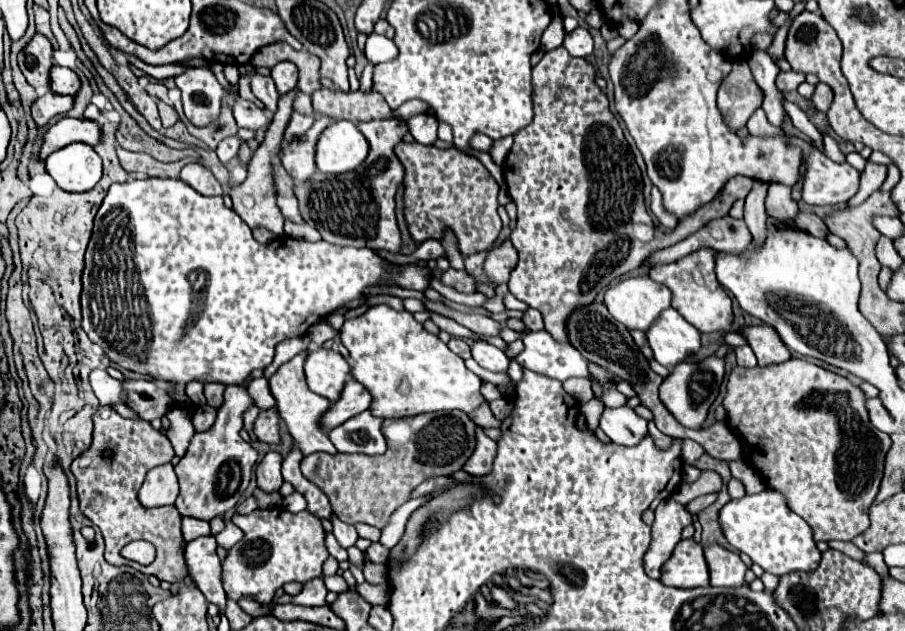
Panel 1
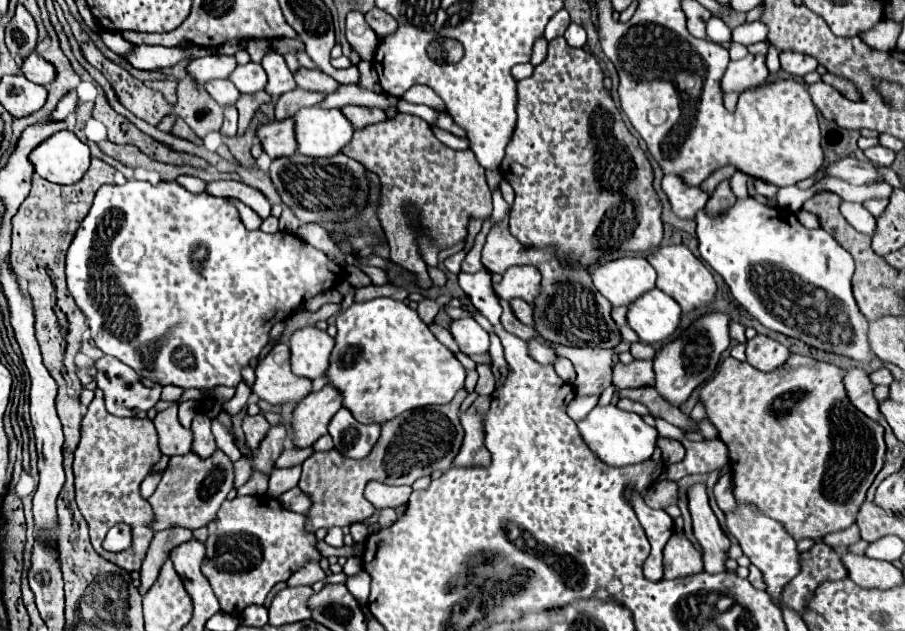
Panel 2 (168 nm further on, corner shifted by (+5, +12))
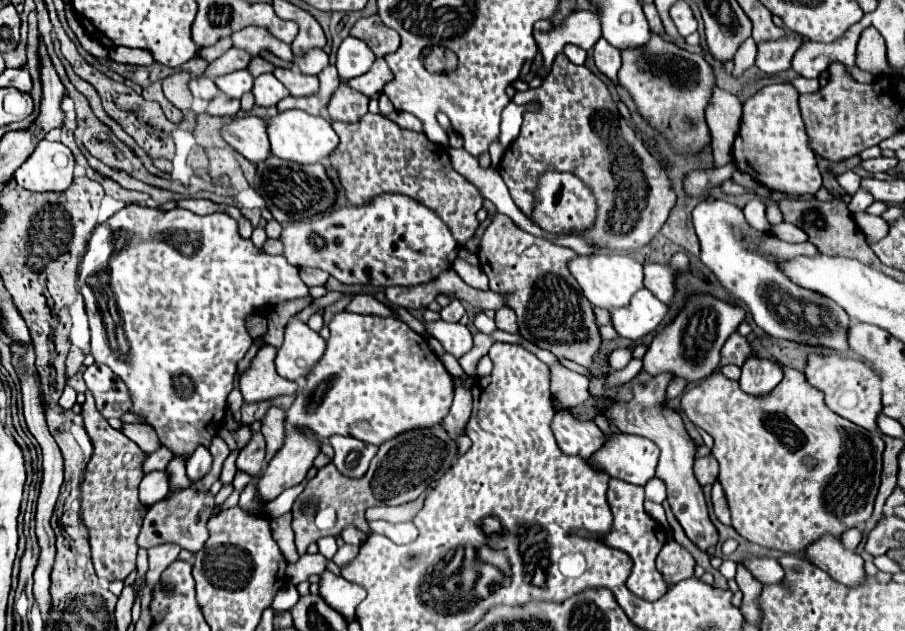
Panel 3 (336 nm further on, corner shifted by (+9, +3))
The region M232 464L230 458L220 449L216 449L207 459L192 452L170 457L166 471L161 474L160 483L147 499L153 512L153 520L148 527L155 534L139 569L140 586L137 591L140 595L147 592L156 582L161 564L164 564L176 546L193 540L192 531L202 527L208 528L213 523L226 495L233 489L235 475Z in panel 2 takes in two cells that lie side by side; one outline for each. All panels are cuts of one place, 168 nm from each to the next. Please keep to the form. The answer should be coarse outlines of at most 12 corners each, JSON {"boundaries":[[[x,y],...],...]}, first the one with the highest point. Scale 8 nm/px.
{"boundaries":[[[216,449],[170,457],[149,529],[215,520],[235,475]],[[186,528],[155,532],[139,569],[140,595],[156,582],[176,546],[193,540]]]}

